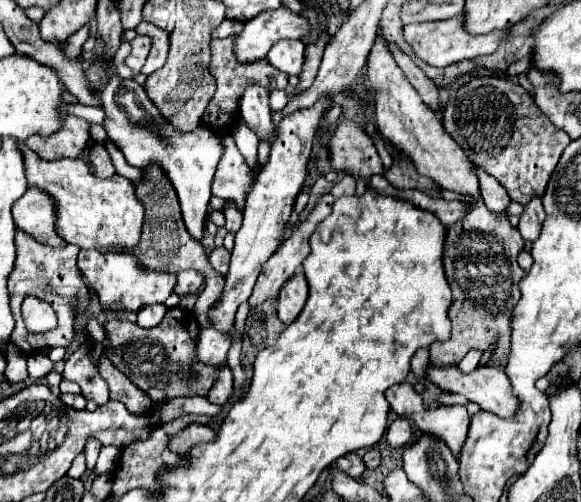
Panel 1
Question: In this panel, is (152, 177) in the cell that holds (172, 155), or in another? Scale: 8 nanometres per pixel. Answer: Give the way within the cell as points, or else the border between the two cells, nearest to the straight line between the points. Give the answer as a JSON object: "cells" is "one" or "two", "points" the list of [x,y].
{"cells":"two","points":[[141,170],[150,164],[164,169],[164,172],[172,181],[173,187],[176,189],[184,222]]}

